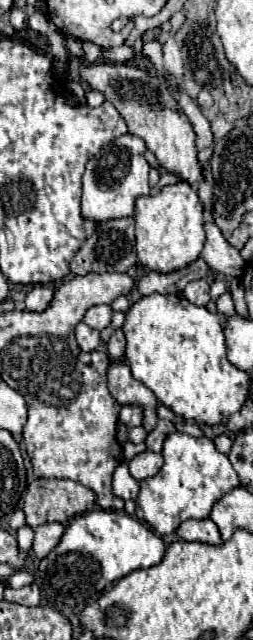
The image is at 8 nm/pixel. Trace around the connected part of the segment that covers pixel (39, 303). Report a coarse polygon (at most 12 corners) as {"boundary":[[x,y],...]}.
{"boundary":[[37,284],[27,292],[25,304],[31,312],[43,312],[53,290]]}

